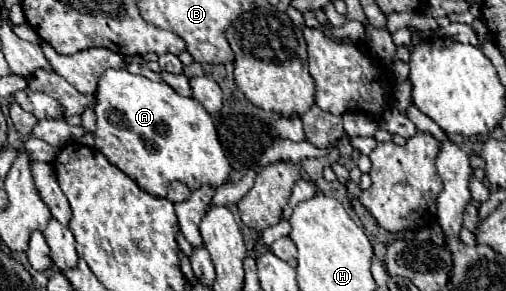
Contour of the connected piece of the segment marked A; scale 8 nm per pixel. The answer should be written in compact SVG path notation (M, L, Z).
M110 68L100 78L94 112L98 118L98 126L94 132L96 150L102 152L124 174L132 176L132 180L136 180L136 184L140 184L140 188L144 188L148 194L160 198L166 196L166 190L174 180L186 184L190 190L200 188L200 184L212 184L212 188L218 188L228 182L232 166L220 146L212 116L202 108L200 102L176 94L172 88L168 88L168 84L152 82L144 76L130 74L124 68Z

